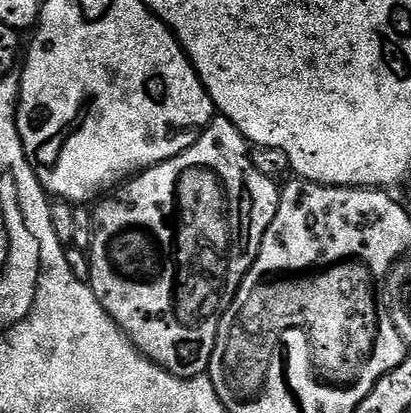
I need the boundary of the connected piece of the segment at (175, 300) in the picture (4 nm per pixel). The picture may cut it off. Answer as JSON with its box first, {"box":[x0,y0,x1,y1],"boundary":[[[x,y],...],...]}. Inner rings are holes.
{"box":[87,117,281,379],"boundary":[[[215,117],[207,124],[205,132],[197,138],[195,145],[191,145],[183,153],[171,157],[165,163],[148,167],[140,175],[134,175],[132,179],[122,183],[108,197],[102,198],[92,212],[93,237],[87,250],[90,265],[89,288],[95,293],[99,305],[103,305],[103,309],[115,321],[117,328],[137,346],[137,350],[152,363],[159,365],[164,371],[180,379],[190,379],[208,372],[211,353],[215,349],[215,341],[219,333],[219,321],[231,305],[243,277],[251,269],[251,265],[261,248],[263,237],[279,209],[281,193],[278,184],[273,184],[253,164],[249,151],[251,152],[251,147],[243,137],[243,133],[239,133],[239,129],[235,129],[235,125],[231,125],[229,119]]]}

